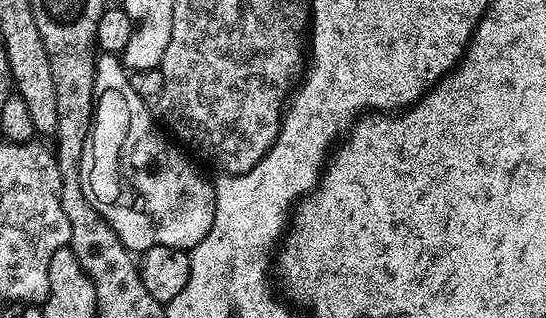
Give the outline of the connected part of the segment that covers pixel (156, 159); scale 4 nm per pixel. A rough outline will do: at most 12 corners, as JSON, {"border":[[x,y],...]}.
{"border":[[124,61],[96,64],[81,187],[130,252],[192,251],[214,183]]}

